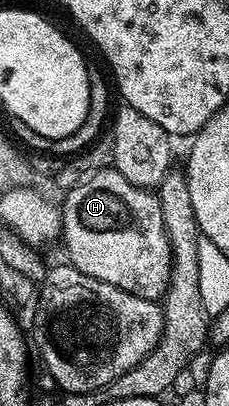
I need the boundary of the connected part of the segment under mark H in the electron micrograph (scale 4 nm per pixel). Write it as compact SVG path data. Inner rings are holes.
M108 169L93 172L77 187L66 190L63 197L63 244L71 266L87 277L115 285L135 297L160 300L169 284L173 254L163 225L163 209L156 194L144 187L131 185L131 181L127 181L127 177L116 169Z

